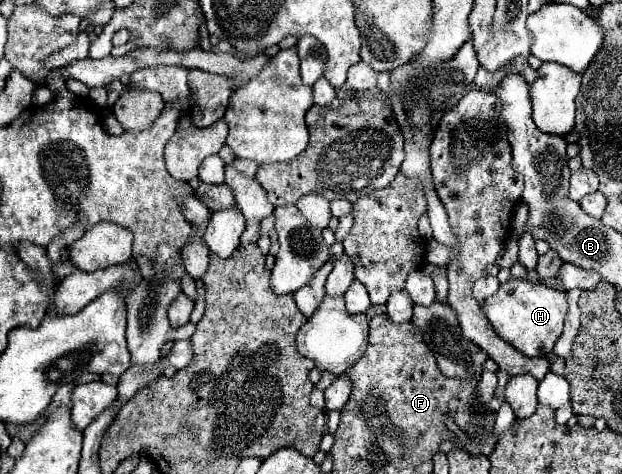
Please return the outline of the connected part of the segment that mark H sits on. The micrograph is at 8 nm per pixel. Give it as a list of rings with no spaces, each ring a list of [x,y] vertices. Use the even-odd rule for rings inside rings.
[[[509,279],[501,283],[499,291],[485,299],[483,313],[505,341],[527,357],[543,357],[553,351],[555,341],[563,333],[567,313],[567,293],[547,287],[545,283],[531,283],[525,279]]]

